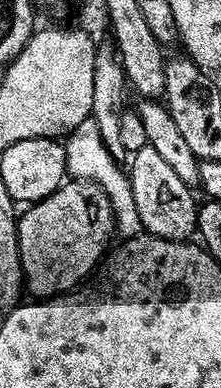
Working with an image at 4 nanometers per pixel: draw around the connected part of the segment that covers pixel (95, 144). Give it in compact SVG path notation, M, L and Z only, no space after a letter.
M94 118L76 125L76 129L69 132L64 143L66 149L66 170L75 180L95 183L110 199L110 208L114 214L114 226L117 234L122 237L137 235L142 231L140 213L136 213L136 201L132 201L132 185L129 174L113 159L112 151L106 147L101 139L100 130Z

